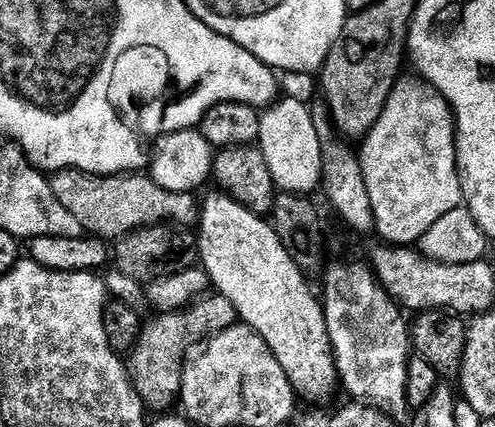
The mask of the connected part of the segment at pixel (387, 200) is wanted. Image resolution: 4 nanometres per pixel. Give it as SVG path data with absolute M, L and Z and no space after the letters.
M414 78L414 80L405 79L398 79L397 85L393 87L391 94L387 98L387 102L383 106L383 114L379 114L379 122L375 122L375 126L360 141L361 152L359 151L363 180L367 184L368 197L371 198L371 208L374 211L374 229L376 235L381 235L385 239L382 241L388 242L393 246L416 245L423 238L423 234L427 234L427 230L431 230L431 226L435 226L435 222L439 222L439 218L443 218L443 214L462 207L463 204L461 183L459 182L459 174L457 173L457 143L455 141L453 112L450 111L449 104L429 84L417 78Z

